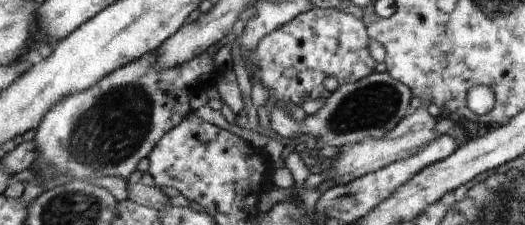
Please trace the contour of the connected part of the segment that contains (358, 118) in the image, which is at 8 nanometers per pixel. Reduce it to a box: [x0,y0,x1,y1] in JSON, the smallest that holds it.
[269,71,412,148]

